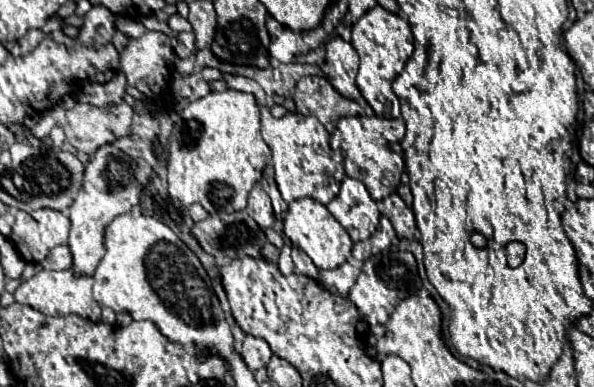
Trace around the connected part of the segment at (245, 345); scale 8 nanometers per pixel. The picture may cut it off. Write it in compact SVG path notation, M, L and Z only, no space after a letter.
M246 336L244 342L242 342L240 356L242 356L242 360L246 362L246 366L250 370L258 370L258 368L262 368L262 366L268 364L272 352L270 352L270 346L262 338Z

